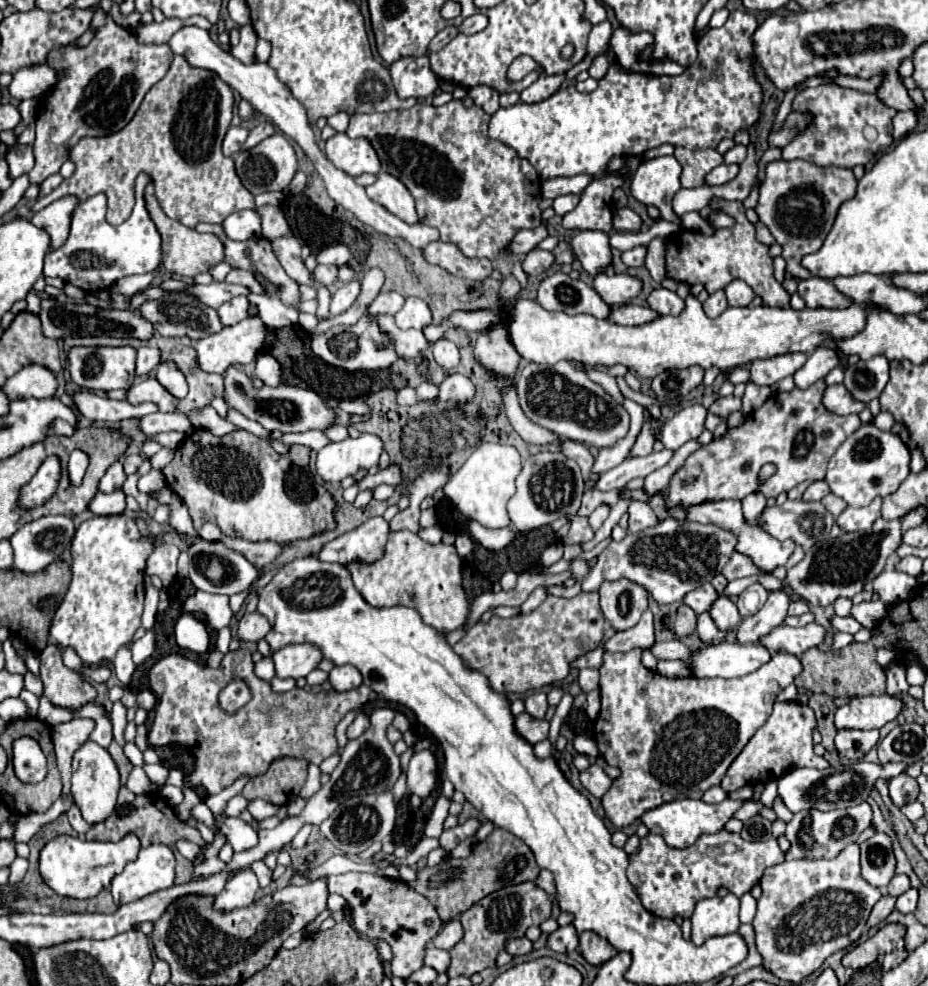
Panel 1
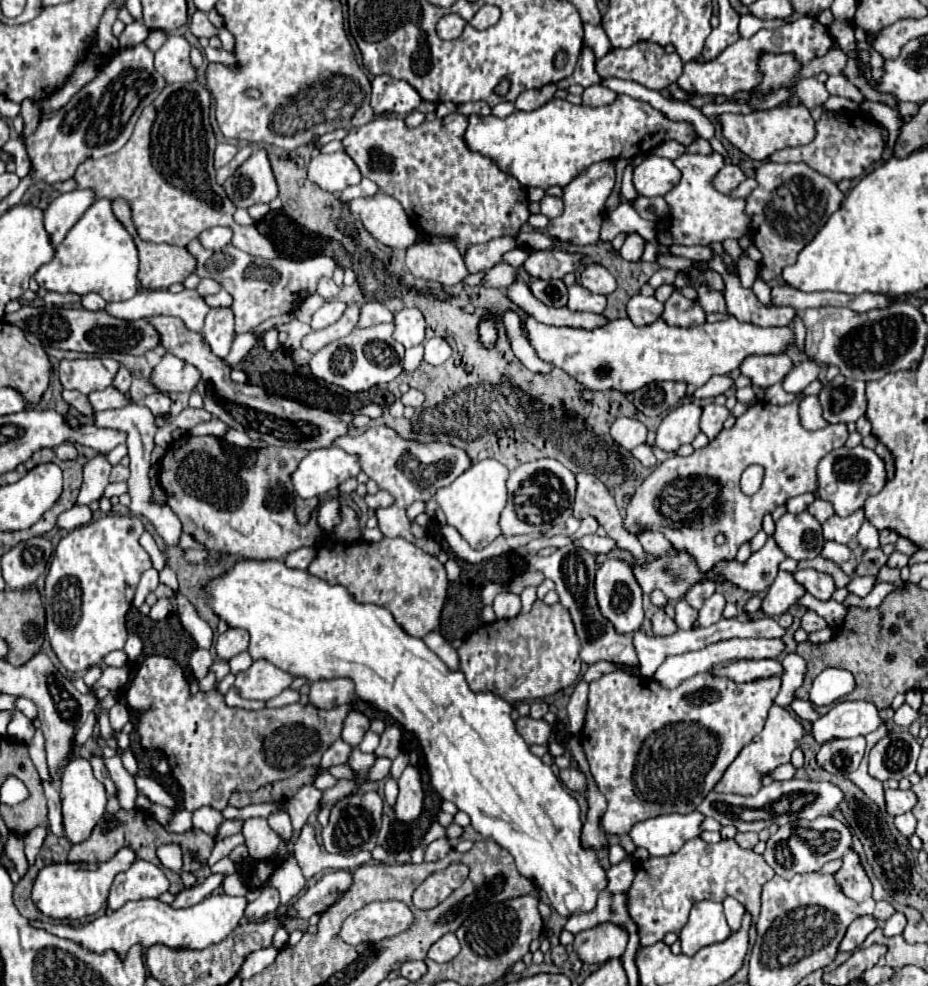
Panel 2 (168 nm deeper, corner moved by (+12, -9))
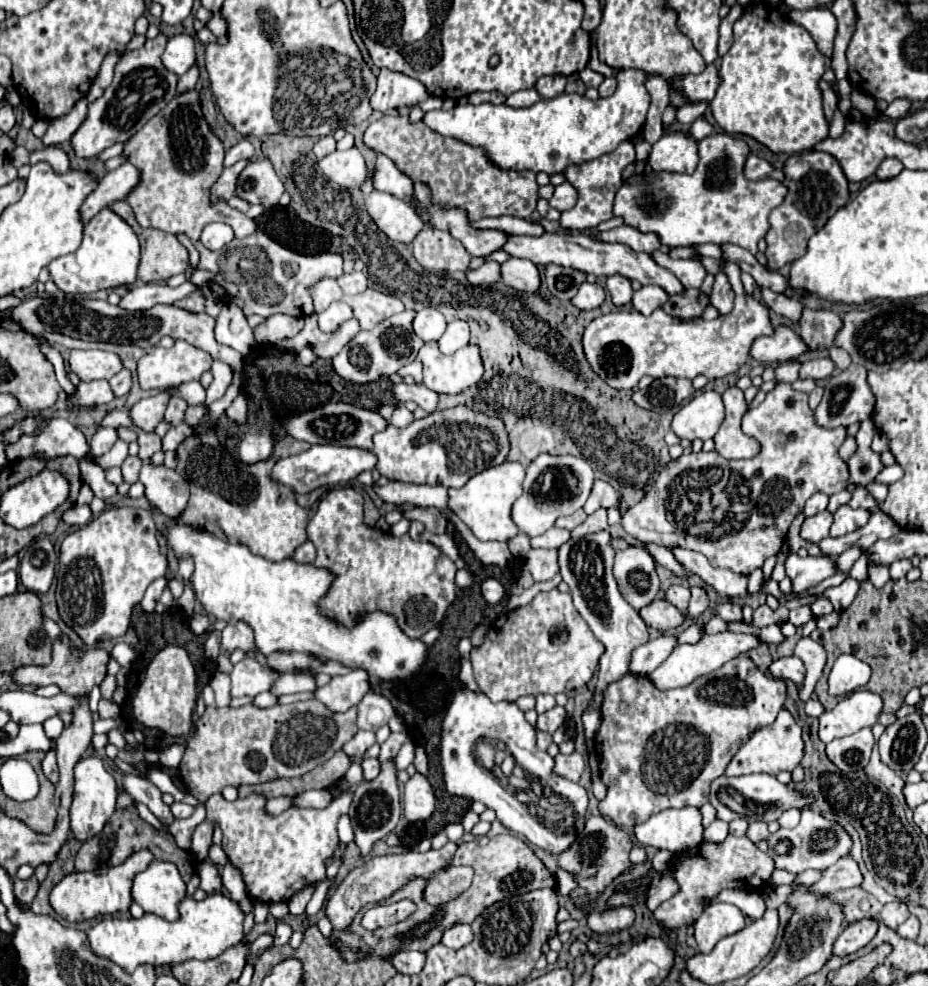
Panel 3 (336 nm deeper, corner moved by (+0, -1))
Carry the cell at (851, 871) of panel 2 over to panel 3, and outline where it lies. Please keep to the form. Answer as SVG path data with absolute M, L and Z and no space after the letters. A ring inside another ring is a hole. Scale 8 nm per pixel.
M842 857L838 859L832 867L822 871L822 877L810 885L808 889L816 895L826 895L834 893L838 889L848 889L848 887L858 887L862 883L862 873L852 857Z

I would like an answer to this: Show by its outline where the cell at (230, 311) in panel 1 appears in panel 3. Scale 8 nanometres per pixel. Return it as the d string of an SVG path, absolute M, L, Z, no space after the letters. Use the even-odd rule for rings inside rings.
M236 305L222 307L220 315L216 317L216 341L236 349L242 355L254 349L256 339L242 309L238 309Z

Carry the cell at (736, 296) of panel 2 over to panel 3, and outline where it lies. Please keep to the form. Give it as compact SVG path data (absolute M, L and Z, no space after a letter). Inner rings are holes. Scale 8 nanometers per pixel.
M804 309L798 333L804 339L804 343L812 351L816 351L816 349L832 347L834 337L840 331L840 327L842 327L840 315L826 311L826 309L820 309L820 311Z

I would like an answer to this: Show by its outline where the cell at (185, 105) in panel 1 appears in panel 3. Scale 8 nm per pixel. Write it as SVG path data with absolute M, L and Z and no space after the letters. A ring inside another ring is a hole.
M196 91L174 97L158 115L154 115L126 141L124 153L130 155L130 163L138 165L142 173L142 185L138 185L138 189L134 189L134 193L126 199L142 227L154 227L166 233L186 233L192 241L198 241L202 227L212 221L228 223L238 239L256 231L254 221L244 213L228 207L224 201L212 205L208 199L210 187L224 169L224 147L202 117ZM202 209L208 209L210 221L206 221L208 215L202 217Z

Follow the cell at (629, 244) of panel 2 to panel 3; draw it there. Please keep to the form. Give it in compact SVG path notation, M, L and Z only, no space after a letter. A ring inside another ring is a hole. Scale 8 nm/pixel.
M656 251L654 253L654 261L666 269L670 269L674 275L678 275L678 279L686 285L686 287L694 287L694 289L700 289L704 277L706 277L706 269L700 261L694 261L694 259L688 259L688 261L682 261L682 259L670 259L666 253L662 251Z

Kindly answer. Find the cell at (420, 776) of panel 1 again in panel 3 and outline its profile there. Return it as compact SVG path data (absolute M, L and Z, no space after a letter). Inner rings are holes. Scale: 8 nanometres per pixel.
M416 773L404 787L404 817L410 823L426 821L434 813L434 807L436 797L428 779Z

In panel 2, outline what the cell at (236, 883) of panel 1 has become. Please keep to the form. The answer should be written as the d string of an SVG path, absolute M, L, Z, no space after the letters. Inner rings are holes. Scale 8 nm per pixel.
M226 893L210 895L210 897L206 897L206 901L194 905L194 907L188 907L188 909L172 909L170 905L160 903L158 899L138 899L138 901L128 901L118 911L114 911L110 915L102 915L82 927L70 927L70 925L62 925L62 923L58 923L58 925L42 923L38 919L30 921L30 925L44 929L56 937L72 939L94 953L104 953L106 949L114 949L120 957L124 957L126 951L134 943L142 943L144 949L148 949L150 945L156 945L156 943L162 943L168 947L204 949L206 945L218 943L224 937L228 937L228 933L244 917L244 909L246 909L246 897L230 897Z

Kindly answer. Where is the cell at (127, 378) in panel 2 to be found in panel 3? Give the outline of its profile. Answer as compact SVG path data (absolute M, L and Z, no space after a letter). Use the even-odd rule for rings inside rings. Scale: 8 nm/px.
M122 369L120 373L116 373L112 379L110 379L110 387L112 387L112 393L116 397L122 397L122 395L128 395L130 387L132 387L132 375L128 369Z

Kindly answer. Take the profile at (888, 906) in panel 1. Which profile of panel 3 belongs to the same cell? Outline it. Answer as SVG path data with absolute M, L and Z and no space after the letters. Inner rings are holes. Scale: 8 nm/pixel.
M858 921L854 925L848 925L836 939L832 953L838 957L856 953L858 949L862 949L872 941L872 937L876 935L876 929L878 929L878 921Z

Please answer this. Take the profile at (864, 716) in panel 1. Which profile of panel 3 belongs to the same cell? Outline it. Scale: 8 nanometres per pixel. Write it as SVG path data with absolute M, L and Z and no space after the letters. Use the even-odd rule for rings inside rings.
M854 691L844 697L832 711L824 711L818 721L818 737L828 743L836 737L846 737L862 727L872 727L882 713L882 699L870 691Z

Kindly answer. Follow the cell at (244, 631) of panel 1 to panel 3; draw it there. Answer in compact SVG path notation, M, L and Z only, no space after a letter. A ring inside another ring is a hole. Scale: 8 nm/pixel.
M238 621L234 625L226 625L226 629L220 635L220 643L226 651L234 651L234 649L250 651L256 647L254 645L254 633L244 621Z

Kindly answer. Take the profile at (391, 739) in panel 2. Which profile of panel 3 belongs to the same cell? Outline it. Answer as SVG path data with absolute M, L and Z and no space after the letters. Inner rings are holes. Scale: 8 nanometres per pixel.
M392 733L388 737L388 741L382 743L382 751L378 755L380 775L372 781L362 781L354 791L354 801L350 807L350 821L354 827L354 835L356 835L354 841L358 843L362 855L368 855L376 841L380 841L388 833L392 833L400 819L400 791L398 791L398 783L396 783L394 757L398 755L404 741L406 741L406 733Z

